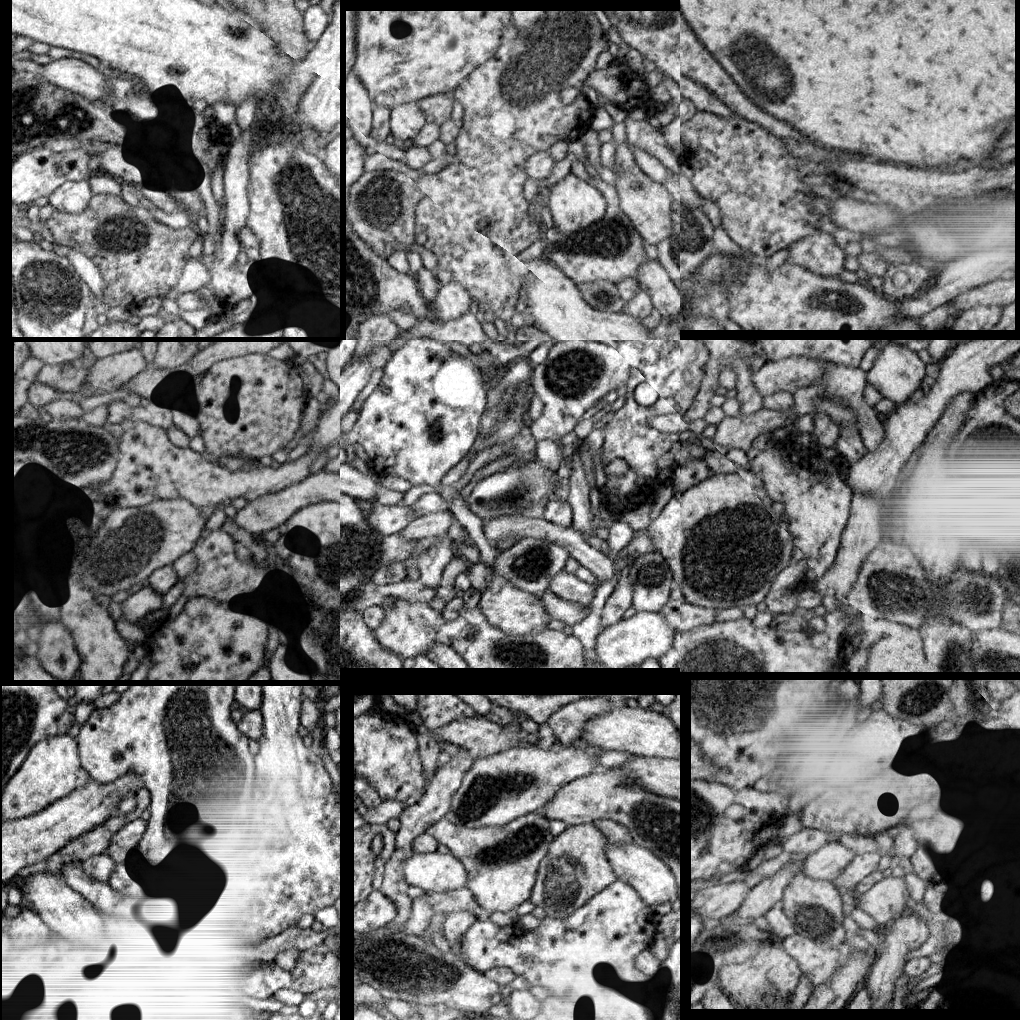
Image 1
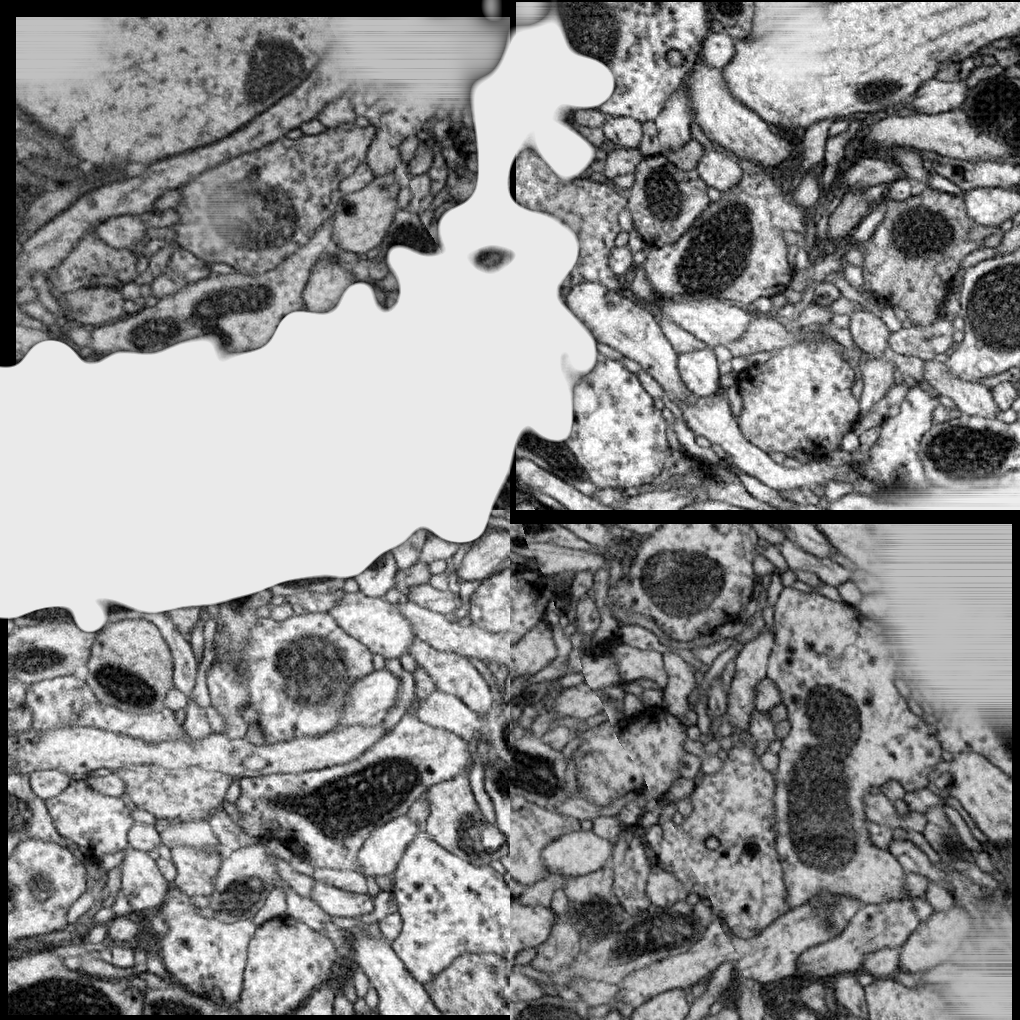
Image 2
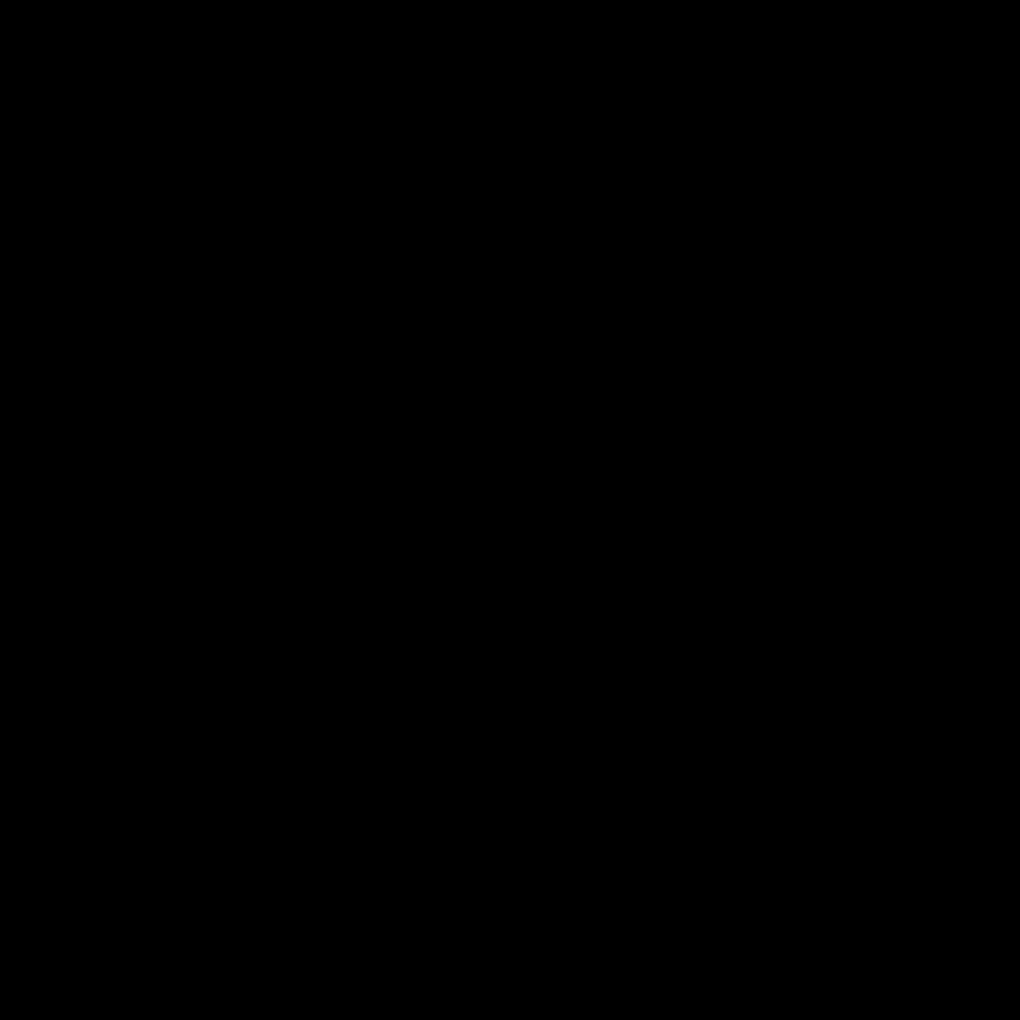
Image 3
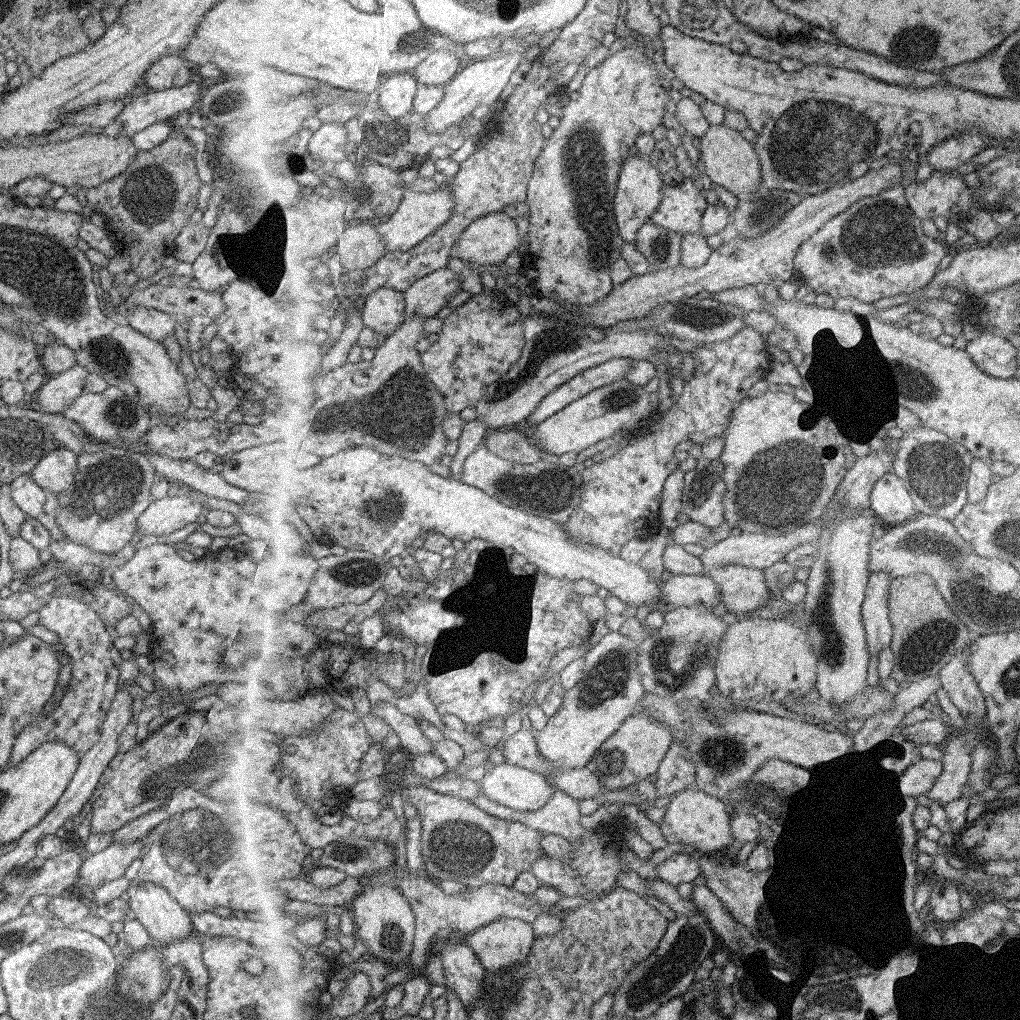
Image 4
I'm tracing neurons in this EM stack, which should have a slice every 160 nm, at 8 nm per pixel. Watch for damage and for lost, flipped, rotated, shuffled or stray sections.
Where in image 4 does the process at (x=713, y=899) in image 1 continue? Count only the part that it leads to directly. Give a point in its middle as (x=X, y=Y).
(x=679, y=870)

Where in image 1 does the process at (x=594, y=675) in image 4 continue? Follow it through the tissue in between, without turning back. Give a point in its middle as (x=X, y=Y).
(x=501, y=863)

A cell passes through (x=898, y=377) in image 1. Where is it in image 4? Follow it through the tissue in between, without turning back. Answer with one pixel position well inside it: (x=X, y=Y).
(x=998, y=358)

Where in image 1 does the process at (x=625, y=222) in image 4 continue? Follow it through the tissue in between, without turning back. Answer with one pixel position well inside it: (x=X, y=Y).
(x=576, y=204)

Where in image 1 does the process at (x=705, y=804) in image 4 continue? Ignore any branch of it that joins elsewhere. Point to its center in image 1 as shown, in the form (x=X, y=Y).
(x=654, y=883)

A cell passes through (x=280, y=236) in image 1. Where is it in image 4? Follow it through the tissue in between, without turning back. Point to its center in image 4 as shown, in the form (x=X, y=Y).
(x=372, y=190)

